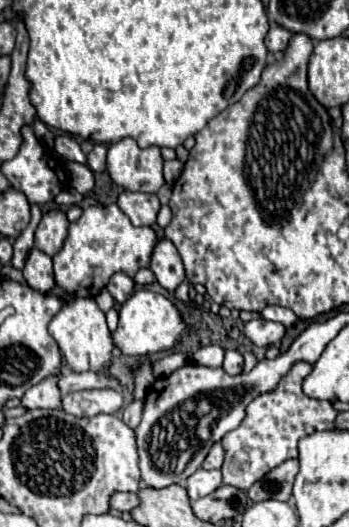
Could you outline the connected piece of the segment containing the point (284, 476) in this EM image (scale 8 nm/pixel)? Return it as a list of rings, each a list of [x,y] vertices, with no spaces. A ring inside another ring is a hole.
[[[287,460],[281,466],[277,466],[275,470],[271,470],[269,474],[265,474],[265,478],[257,480],[247,490],[247,494],[253,502],[261,502],[261,500],[269,500],[269,498],[289,500],[297,472],[299,472],[299,460]]]

